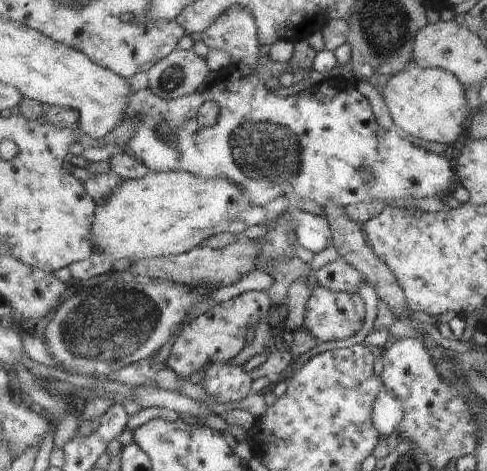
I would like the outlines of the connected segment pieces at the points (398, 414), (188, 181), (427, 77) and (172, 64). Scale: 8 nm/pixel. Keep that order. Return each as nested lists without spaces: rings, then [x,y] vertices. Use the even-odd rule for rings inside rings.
[[[384,390],[373,404],[373,424],[381,436],[393,434],[405,416],[405,402],[393,393]]]
[[[149,172],[145,178],[123,180],[118,188],[96,206],[92,223],[94,244],[99,251],[114,260],[150,259],[178,255],[204,245],[211,236],[221,233],[241,235],[241,232],[265,222],[265,207],[253,206],[249,192],[241,192],[227,178],[199,178],[189,172]]]
[[[411,62],[401,74],[389,80],[381,94],[394,128],[400,128],[414,137],[448,146],[461,136],[461,132],[468,130],[470,115],[467,114],[465,88],[462,88],[458,76],[448,70],[421,68]]]
[[[193,48],[175,49],[153,66],[147,75],[150,89],[159,98],[175,100],[196,93],[205,84],[209,71],[206,58],[199,56]]]

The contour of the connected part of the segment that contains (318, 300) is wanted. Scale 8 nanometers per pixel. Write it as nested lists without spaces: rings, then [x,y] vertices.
[[[319,284],[313,288],[306,302],[303,326],[320,342],[351,338],[363,328],[365,308],[363,298],[355,292],[337,292]]]

